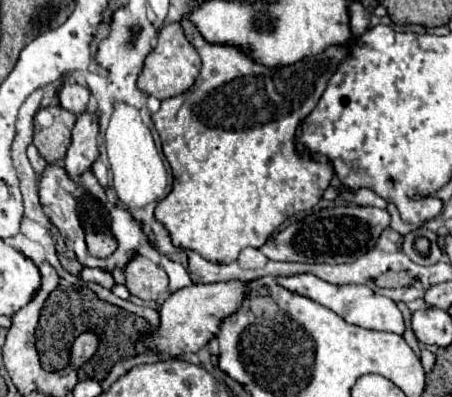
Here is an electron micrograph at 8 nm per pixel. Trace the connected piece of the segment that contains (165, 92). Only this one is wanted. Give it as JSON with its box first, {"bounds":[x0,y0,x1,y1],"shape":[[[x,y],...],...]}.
{"bounds":[137,21,201,101],"shape":[[[175,21],[175,23],[165,25],[159,31],[159,43],[151,51],[151,55],[145,59],[145,67],[139,75],[137,87],[143,93],[153,95],[163,101],[163,99],[169,99],[169,97],[175,97],[175,95],[181,95],[183,91],[187,91],[195,83],[199,69],[201,69],[201,59],[193,47],[193,43],[187,39],[187,35],[181,27],[181,21]]]}

